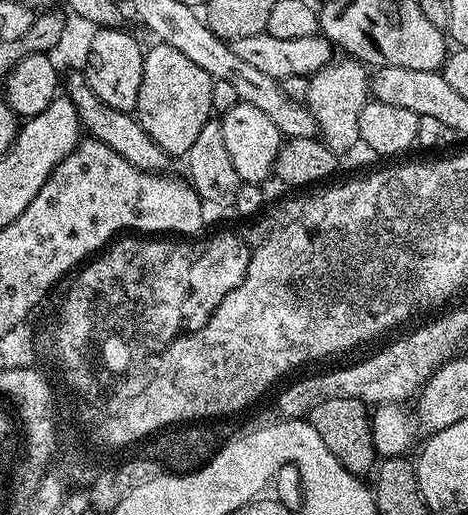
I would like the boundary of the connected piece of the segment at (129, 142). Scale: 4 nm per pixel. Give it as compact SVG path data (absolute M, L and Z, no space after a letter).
M71 70L65 76L64 91L76 105L78 118L82 120L85 134L89 138L108 145L112 153L120 153L120 157L124 157L126 161L136 165L142 171L162 173L167 170L166 166L172 163L171 156L167 155L164 149L160 149L160 145L156 145L156 141L152 141L148 133L144 133L144 129L131 112L112 109L112 105L100 101L100 97L92 93L90 84L87 83L85 74L81 70Z

